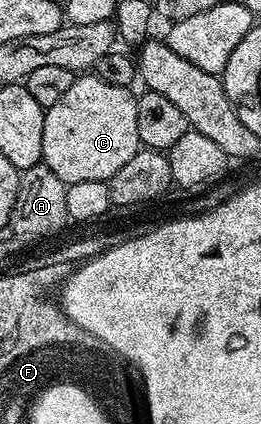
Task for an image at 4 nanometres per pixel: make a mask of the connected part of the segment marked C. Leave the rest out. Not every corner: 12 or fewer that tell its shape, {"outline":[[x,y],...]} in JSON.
{"outline":[[94,72],[46,107],[42,165],[110,183],[139,149],[137,97]]}

